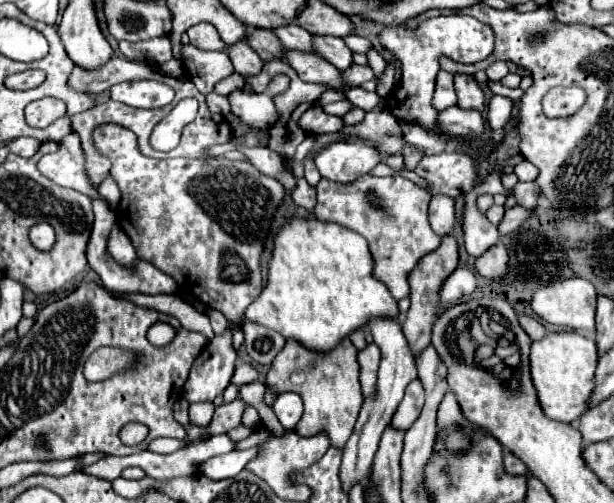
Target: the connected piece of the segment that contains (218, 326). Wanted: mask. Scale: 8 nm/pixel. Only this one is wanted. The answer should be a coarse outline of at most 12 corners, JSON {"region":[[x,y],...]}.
{"region":[[216,309],[207,315],[214,333],[222,333],[229,324],[226,317]]}

